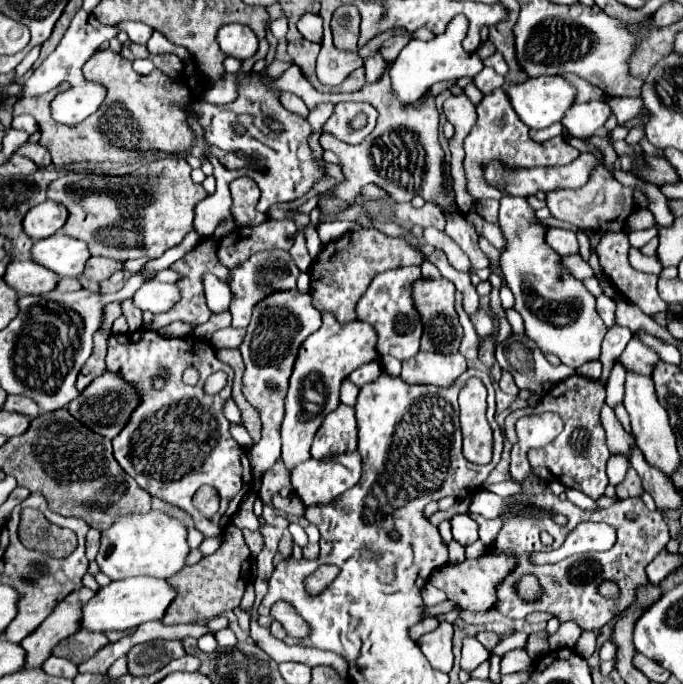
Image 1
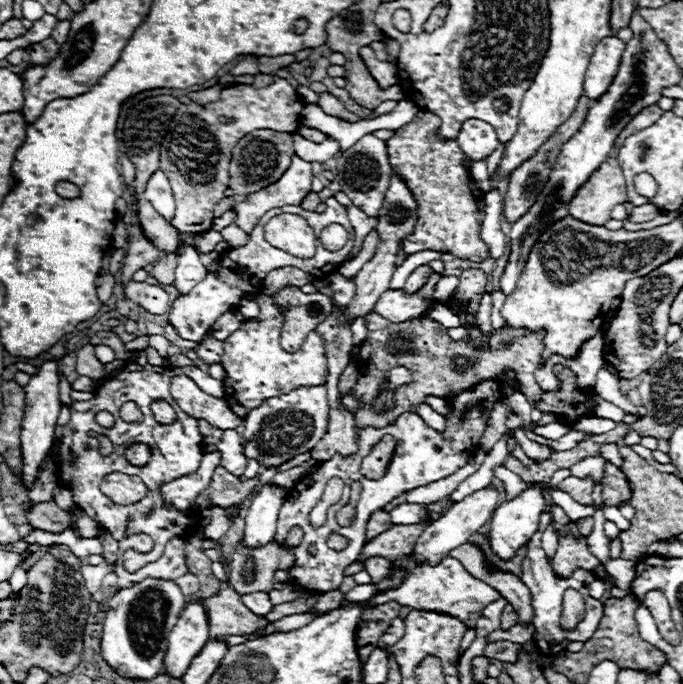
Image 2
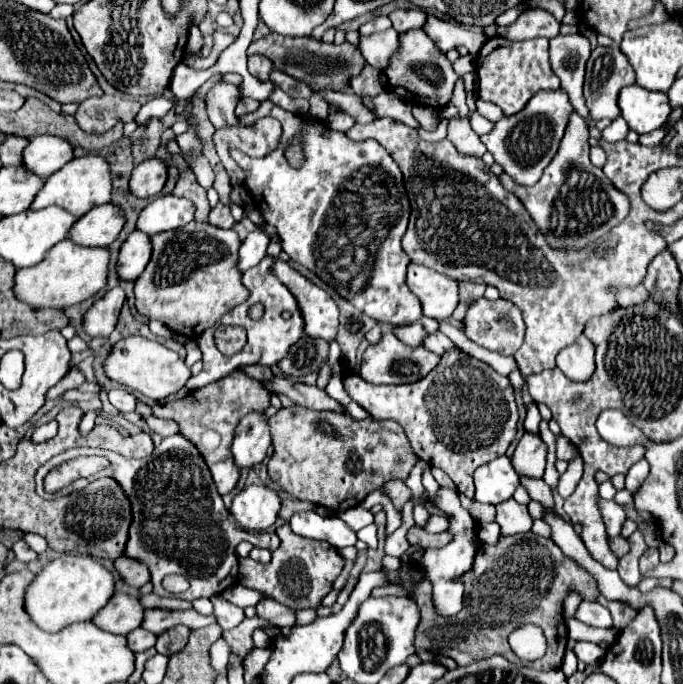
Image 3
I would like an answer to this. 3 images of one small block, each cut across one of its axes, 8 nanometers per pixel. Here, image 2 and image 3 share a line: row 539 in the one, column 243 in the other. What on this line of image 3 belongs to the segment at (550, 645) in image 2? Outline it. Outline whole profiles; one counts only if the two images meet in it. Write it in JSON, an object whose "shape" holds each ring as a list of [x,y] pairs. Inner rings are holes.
{"shape":[[[168,436],[164,438],[150,456],[140,460],[128,460],[116,452],[104,450],[104,448],[72,448],[56,454],[50,458],[42,468],[36,472],[36,492],[46,498],[62,498],[72,492],[82,490],[82,482],[90,482],[90,478],[82,478],[72,482],[68,488],[62,488],[54,496],[42,490],[42,476],[46,476],[54,466],[62,464],[64,460],[70,460],[78,454],[108,454],[110,466],[102,472],[98,472],[92,478],[114,478],[124,494],[130,500],[132,506],[132,524],[130,524],[130,536],[124,548],[124,556],[138,560],[146,564],[150,570],[150,582],[154,584],[154,594],[166,596],[162,588],[162,578],[168,574],[182,574],[188,578],[192,590],[186,594],[178,594],[182,600],[196,600],[196,598],[210,598],[214,594],[224,592],[228,586],[236,584],[238,580],[238,558],[234,548],[242,542],[258,542],[256,534],[242,532],[232,524],[232,518],[228,516],[228,510],[224,508],[224,502],[216,490],[216,484],[210,476],[208,466],[204,464],[198,450],[188,442],[184,436]]]}

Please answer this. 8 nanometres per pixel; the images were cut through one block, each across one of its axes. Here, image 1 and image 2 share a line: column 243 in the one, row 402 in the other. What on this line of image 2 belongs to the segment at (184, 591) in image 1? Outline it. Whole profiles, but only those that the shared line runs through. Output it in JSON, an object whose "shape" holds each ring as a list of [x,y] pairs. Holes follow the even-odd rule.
{"shape":[[[558,364],[558,366],[554,366],[554,374],[560,382],[560,390],[544,392],[544,396],[536,404],[536,408],[544,414],[562,416],[562,420],[566,424],[574,424],[582,416],[594,416],[596,404],[592,402],[592,394],[588,394],[576,386],[574,372]]]}

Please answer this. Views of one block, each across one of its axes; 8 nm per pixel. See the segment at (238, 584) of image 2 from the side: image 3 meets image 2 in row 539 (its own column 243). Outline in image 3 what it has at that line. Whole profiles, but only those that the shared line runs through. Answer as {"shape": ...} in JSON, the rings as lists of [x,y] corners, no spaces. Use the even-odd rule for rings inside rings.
{"shape":[[[190,222],[184,228],[156,234],[150,240],[150,262],[134,286],[138,314],[160,320],[164,326],[188,338],[198,338],[222,314],[250,298],[250,292],[240,282],[242,274],[236,268],[240,240],[234,230],[222,230],[208,222]]]}

